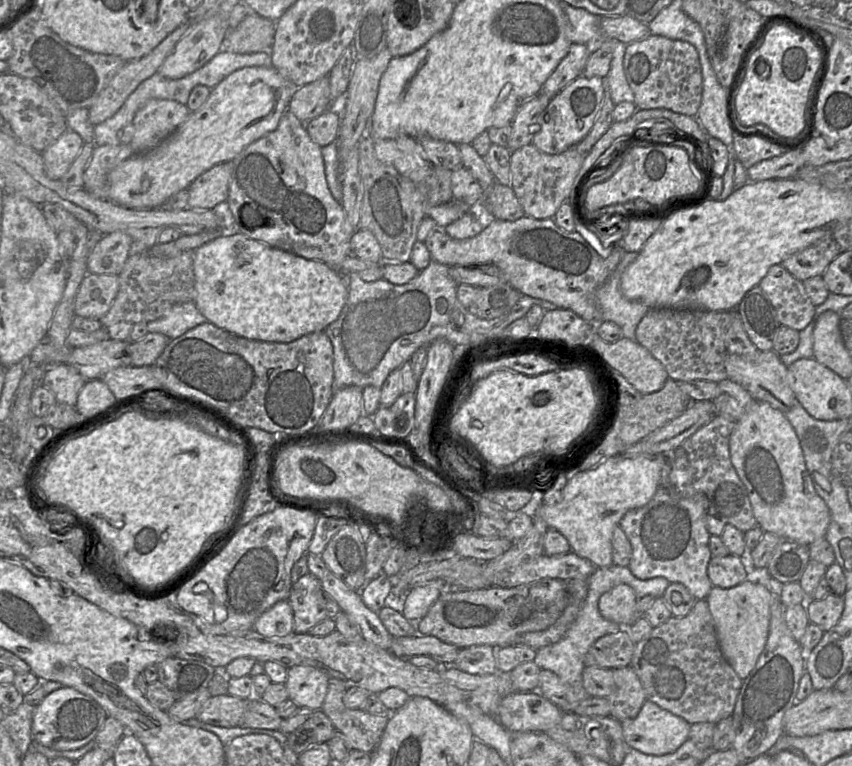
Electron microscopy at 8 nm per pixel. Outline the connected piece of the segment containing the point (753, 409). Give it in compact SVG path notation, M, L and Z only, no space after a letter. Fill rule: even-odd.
M754 400L736 421L729 446L731 463L747 489L754 517L764 532L806 546L826 536L829 508L815 491L799 439L782 411Z

